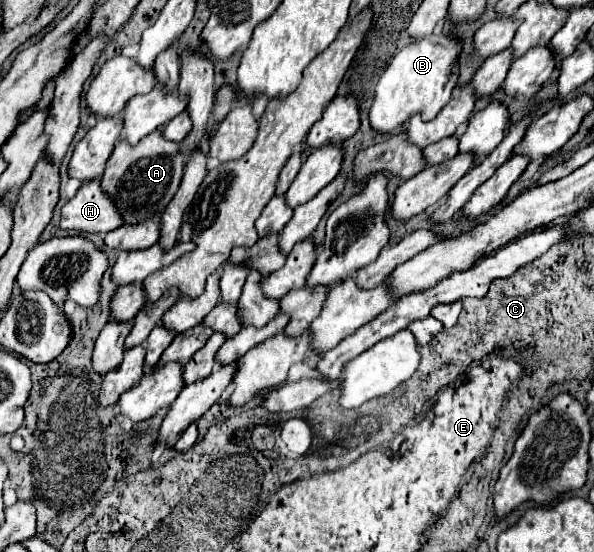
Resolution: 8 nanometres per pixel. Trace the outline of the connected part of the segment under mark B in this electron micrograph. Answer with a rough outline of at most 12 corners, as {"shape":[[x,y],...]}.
{"shape":[[410,39],[376,85],[370,123],[430,121],[458,81],[460,39]]}

